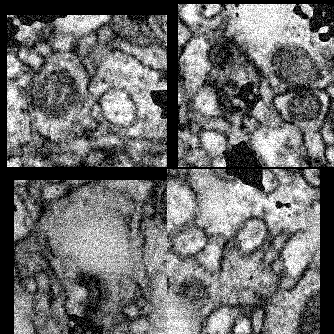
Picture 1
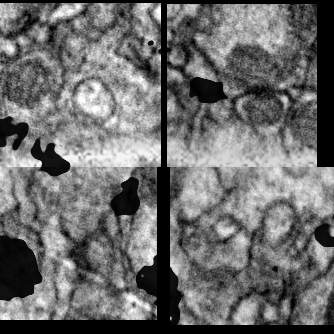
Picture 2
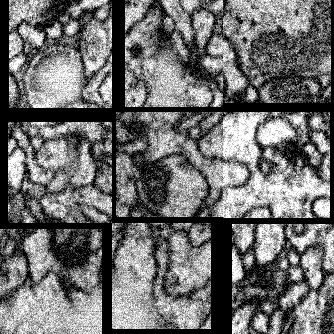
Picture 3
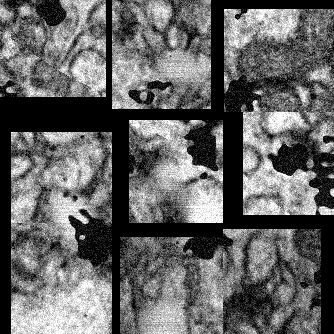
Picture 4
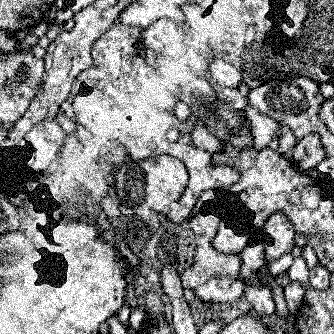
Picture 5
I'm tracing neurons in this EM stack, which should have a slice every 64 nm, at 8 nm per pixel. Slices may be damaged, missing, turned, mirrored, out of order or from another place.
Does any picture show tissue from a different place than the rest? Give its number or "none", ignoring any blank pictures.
none

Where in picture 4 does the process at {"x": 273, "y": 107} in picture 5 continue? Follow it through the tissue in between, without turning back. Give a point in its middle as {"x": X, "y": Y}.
{"x": 289, "y": 105}

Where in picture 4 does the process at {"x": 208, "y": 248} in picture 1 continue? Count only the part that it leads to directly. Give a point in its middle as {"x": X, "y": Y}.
{"x": 217, "y": 300}

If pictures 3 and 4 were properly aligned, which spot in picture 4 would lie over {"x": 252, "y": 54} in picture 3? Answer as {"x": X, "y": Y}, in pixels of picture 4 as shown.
{"x": 241, "y": 62}

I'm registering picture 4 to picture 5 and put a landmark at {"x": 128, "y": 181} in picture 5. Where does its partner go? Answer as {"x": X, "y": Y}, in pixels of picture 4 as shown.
{"x": 169, "y": 204}

